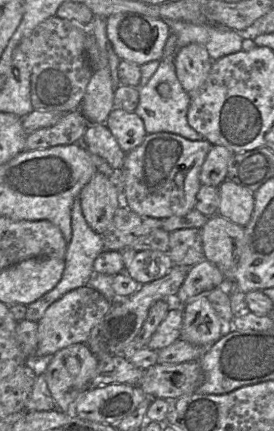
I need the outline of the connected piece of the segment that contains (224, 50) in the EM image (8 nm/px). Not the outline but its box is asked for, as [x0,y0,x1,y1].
[165,20,243,61]

